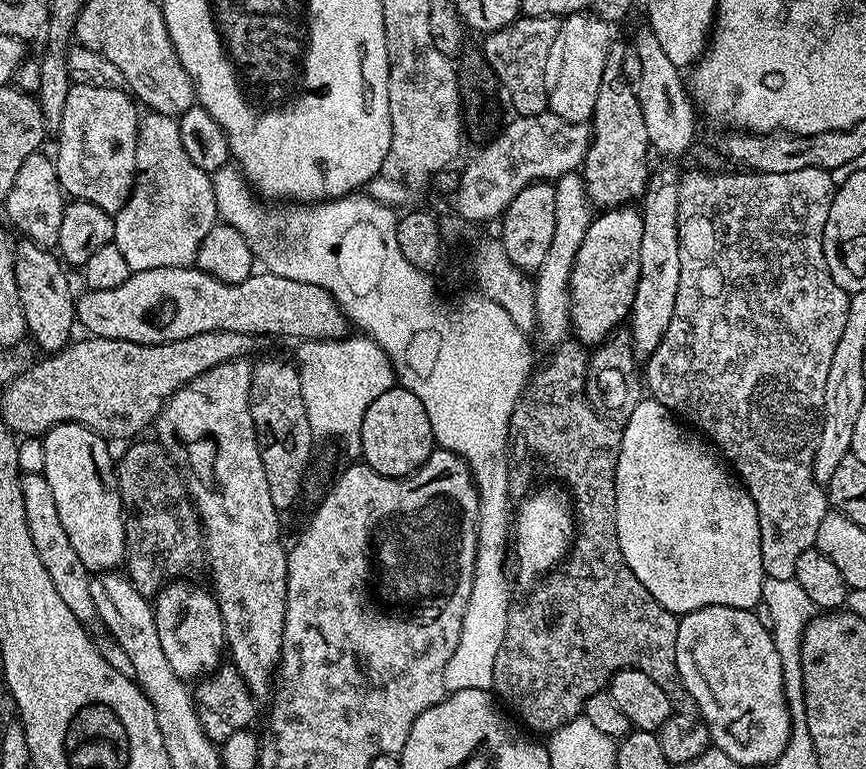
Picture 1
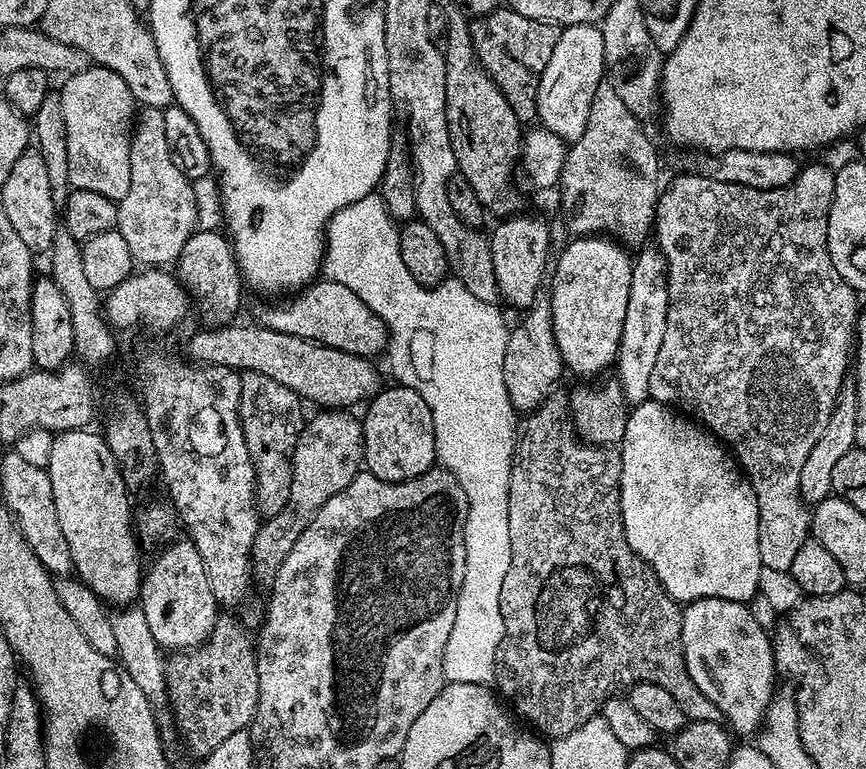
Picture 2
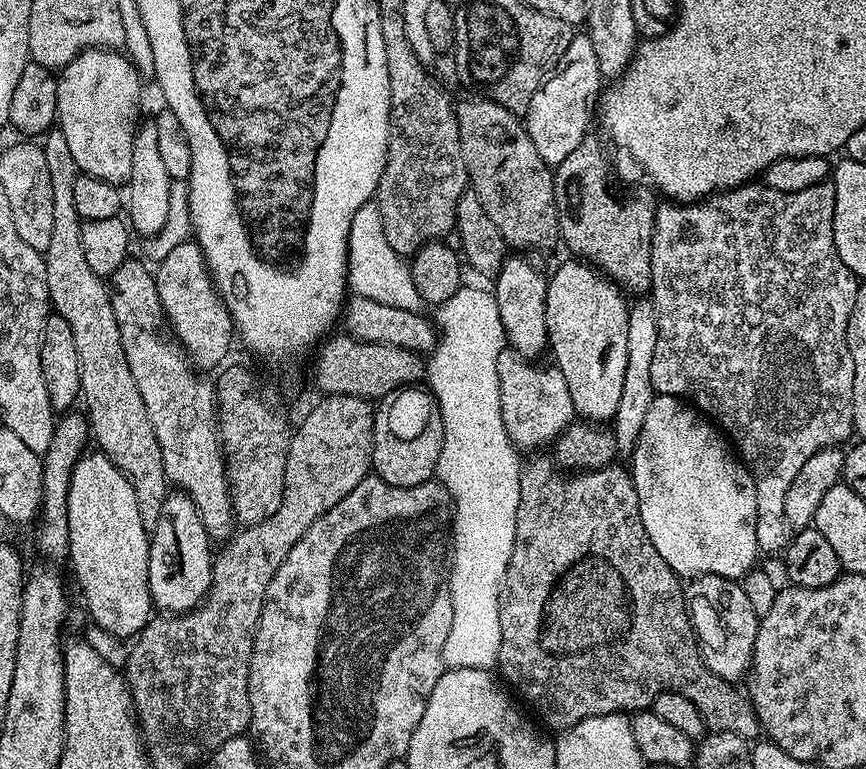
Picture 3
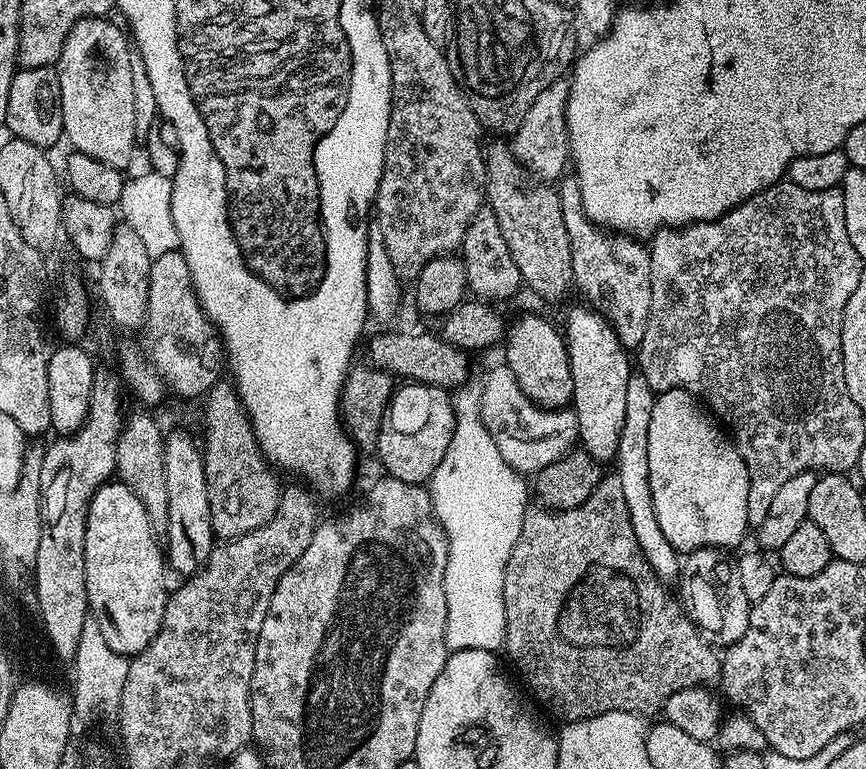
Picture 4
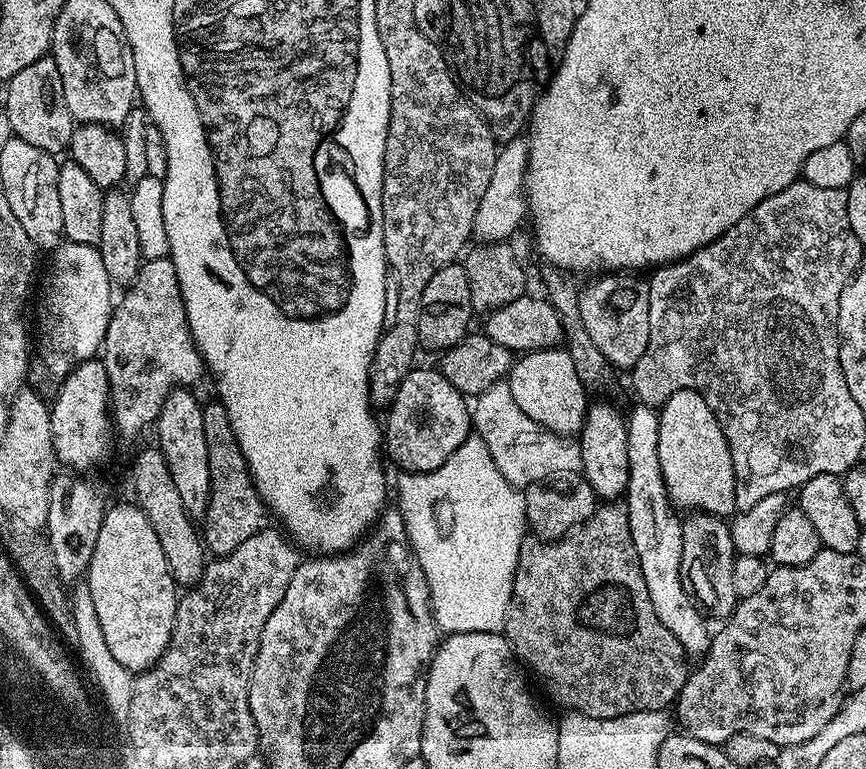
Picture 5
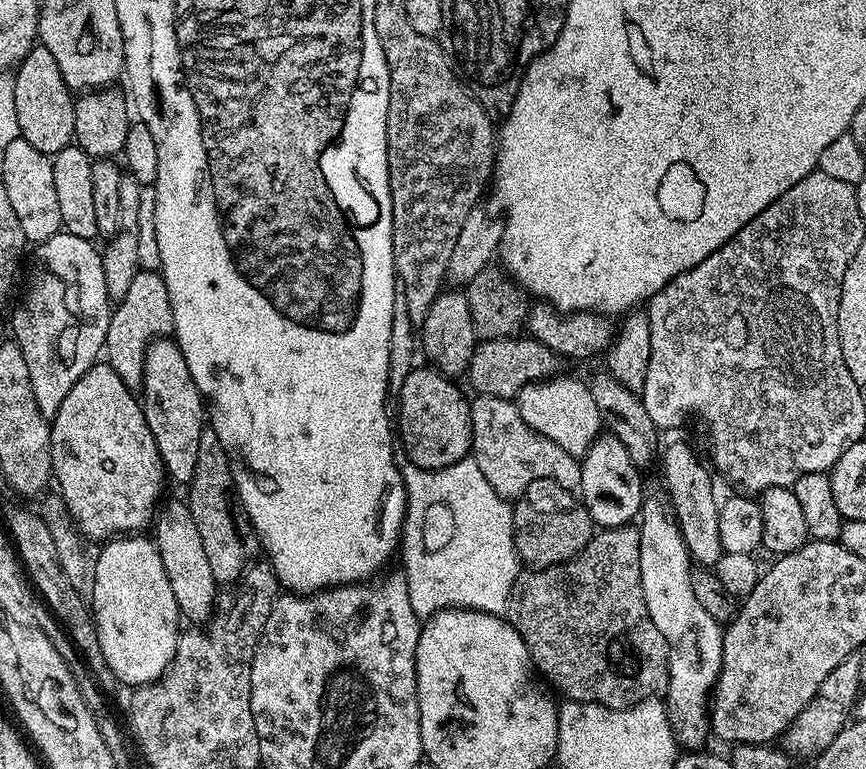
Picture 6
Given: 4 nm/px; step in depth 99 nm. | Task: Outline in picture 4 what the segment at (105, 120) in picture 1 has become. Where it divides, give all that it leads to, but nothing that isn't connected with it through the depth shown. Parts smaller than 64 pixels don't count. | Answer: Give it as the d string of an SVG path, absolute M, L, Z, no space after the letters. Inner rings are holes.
M91 16L79 20L70 30L62 46L58 71L62 94L63 139L69 140L75 151L90 154L90 158L98 158L98 162L106 162L110 166L124 170L131 162L136 148L138 152L134 126L134 82L130 82L130 54L133 49L130 47L125 29L123 27L120 29L110 21L111 19L103 16Z

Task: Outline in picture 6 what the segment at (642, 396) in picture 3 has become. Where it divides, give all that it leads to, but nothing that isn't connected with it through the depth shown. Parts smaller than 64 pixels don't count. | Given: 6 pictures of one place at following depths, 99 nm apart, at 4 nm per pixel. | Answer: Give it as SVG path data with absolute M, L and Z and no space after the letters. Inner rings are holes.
M645 495L640 508L640 569L646 610L668 643L668 721L676 743L684 750L700 750L710 740L710 697L722 666L722 624L706 612L691 589L693 561L680 533L667 495Z

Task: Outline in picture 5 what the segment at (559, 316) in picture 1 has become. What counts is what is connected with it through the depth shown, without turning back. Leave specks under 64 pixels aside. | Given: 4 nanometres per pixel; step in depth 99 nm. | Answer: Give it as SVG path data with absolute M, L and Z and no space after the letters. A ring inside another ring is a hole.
M501 382L487 388L481 396L475 397L471 405L472 426L475 435L486 442L486 450L490 450L490 458L494 458L494 466L515 488L521 490L529 484L547 481L547 476L564 476L567 472L579 473L582 469L580 445L573 437L559 436L556 432L546 430L522 414L518 402L514 402L514 394L510 394L510 386Z

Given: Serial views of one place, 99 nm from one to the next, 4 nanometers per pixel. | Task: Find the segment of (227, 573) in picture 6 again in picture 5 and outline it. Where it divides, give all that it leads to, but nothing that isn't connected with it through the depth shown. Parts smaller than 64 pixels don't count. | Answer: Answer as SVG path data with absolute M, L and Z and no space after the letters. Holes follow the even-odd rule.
M223 404L203 405L202 427L206 433L206 458L210 462L210 498L202 521L202 543L213 557L238 550L246 538L254 538L266 526L266 505L248 472L248 463L230 430ZM204 527L204 528L203 528Z

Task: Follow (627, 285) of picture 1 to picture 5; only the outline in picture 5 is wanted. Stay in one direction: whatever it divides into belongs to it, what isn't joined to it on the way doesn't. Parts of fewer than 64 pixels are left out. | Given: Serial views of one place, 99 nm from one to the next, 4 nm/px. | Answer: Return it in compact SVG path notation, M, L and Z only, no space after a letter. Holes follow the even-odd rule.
M589 403L584 426L578 433L582 454L582 476L592 487L597 498L604 502L616 502L627 493L630 478L630 454L626 446L628 425L625 413L612 404Z

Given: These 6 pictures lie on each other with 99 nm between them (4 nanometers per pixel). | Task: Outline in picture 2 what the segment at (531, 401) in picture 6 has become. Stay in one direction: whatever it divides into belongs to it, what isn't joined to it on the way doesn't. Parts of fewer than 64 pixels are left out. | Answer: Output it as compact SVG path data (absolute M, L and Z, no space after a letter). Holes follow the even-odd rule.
M525 214L511 215L501 219L497 228L490 232L488 245L490 256L494 258L494 274L498 278L498 286L503 303L513 304L519 310L527 310L541 299L540 287L545 287L546 277L550 272L550 258L548 262L548 247L552 240L548 237L548 224L540 216L524 216Z

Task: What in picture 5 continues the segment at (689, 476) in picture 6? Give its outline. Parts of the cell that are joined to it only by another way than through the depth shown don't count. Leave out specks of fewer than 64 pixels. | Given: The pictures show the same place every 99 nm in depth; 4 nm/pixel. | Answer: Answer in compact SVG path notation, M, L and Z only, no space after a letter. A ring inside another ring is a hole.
M688 514L683 517L680 529L682 530L680 577L684 583L684 589L690 593L693 600L705 613L711 614L713 612L714 615L721 616L720 618L731 616L738 603L738 597L734 588L734 564L738 553L734 546L731 527L718 516Z

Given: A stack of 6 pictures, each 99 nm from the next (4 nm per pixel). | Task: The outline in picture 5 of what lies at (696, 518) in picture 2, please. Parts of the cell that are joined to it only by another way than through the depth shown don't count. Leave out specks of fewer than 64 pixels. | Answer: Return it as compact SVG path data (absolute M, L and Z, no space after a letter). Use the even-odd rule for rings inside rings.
M678 390L658 409L658 462L662 462L662 478L666 482L668 497L677 509L695 510L700 514L728 518L737 511L736 475L730 458L730 446L722 434L722 426L710 410L706 398L694 390Z

